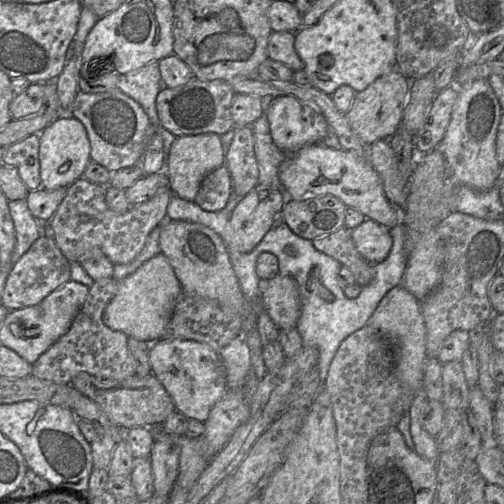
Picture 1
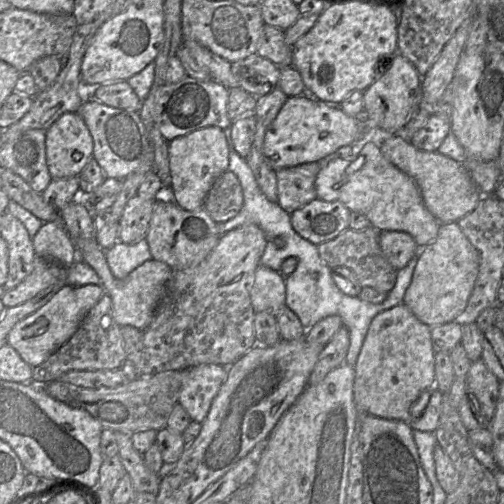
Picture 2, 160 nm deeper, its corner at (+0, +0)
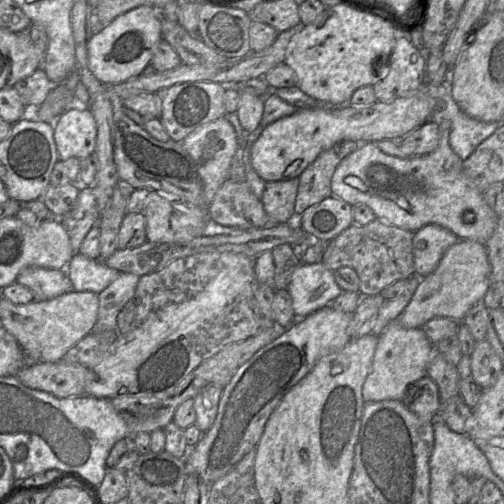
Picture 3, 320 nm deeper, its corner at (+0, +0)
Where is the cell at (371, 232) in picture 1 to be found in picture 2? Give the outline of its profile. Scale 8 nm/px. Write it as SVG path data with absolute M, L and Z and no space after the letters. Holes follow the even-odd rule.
M380 231L379 243L388 262L397 270L405 267L419 248L410 234L398 231Z

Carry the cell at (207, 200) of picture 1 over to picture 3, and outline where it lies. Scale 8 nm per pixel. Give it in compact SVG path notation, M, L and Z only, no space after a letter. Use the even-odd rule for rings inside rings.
M228 178L207 206L208 218L224 226L242 230L265 228L269 217L248 185Z

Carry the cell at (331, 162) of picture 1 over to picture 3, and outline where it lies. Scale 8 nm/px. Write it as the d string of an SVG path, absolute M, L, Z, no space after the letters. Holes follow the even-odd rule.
M445 118L439 125L438 147L422 156L398 158L382 152L376 143L361 143L360 147L344 157L331 179L331 196L344 200L351 206L366 205L388 224L415 232L428 224L436 224L452 231L459 239L479 242L485 246L497 225L497 216L487 204L484 192L464 173L463 160L452 150L449 138L452 121Z

